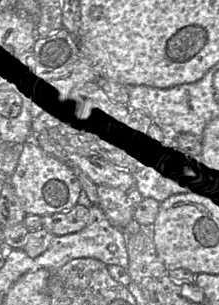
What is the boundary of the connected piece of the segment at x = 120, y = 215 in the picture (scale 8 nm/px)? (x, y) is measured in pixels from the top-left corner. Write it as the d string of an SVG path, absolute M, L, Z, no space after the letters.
M98 185L98 207L102 210L107 220L119 229L123 229L134 219L134 208L127 199L124 190L107 185Z

